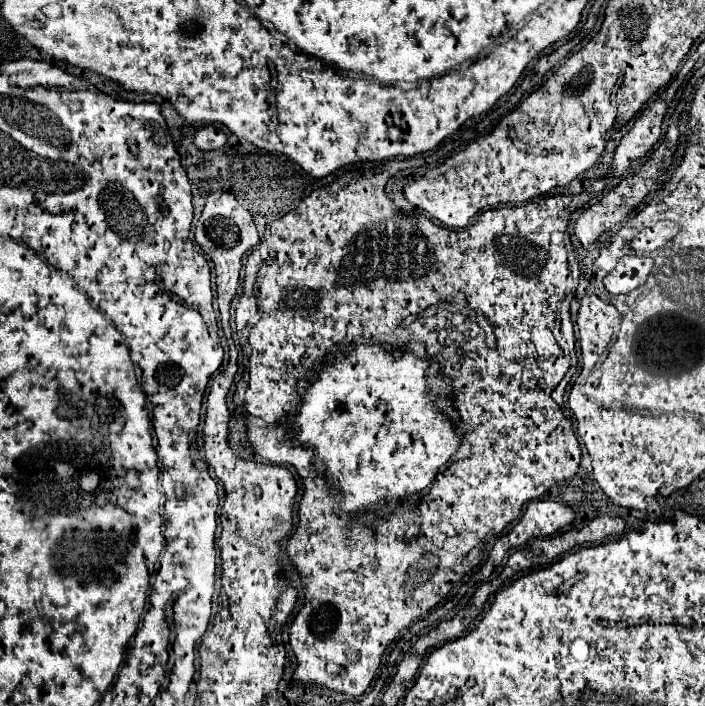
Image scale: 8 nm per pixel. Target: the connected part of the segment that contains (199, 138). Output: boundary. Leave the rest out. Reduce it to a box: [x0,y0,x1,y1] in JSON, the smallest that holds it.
[193,124,227,151]

